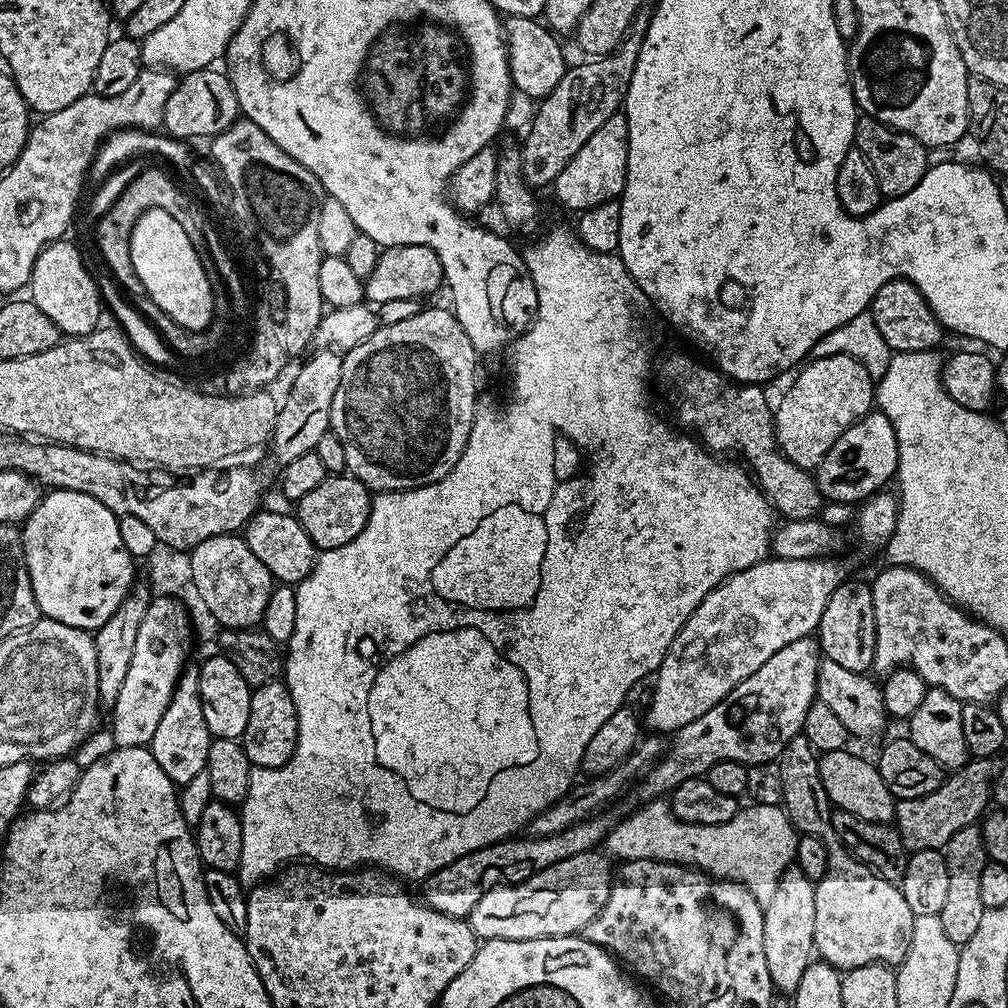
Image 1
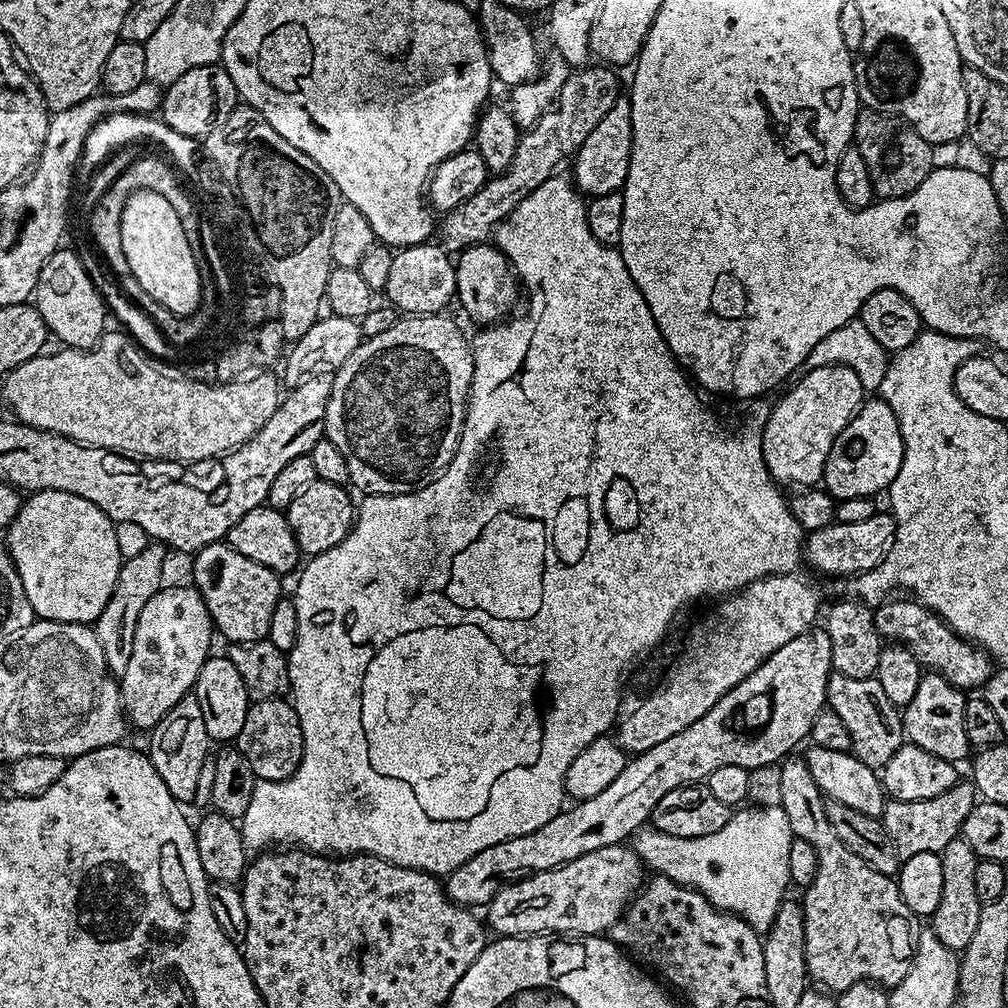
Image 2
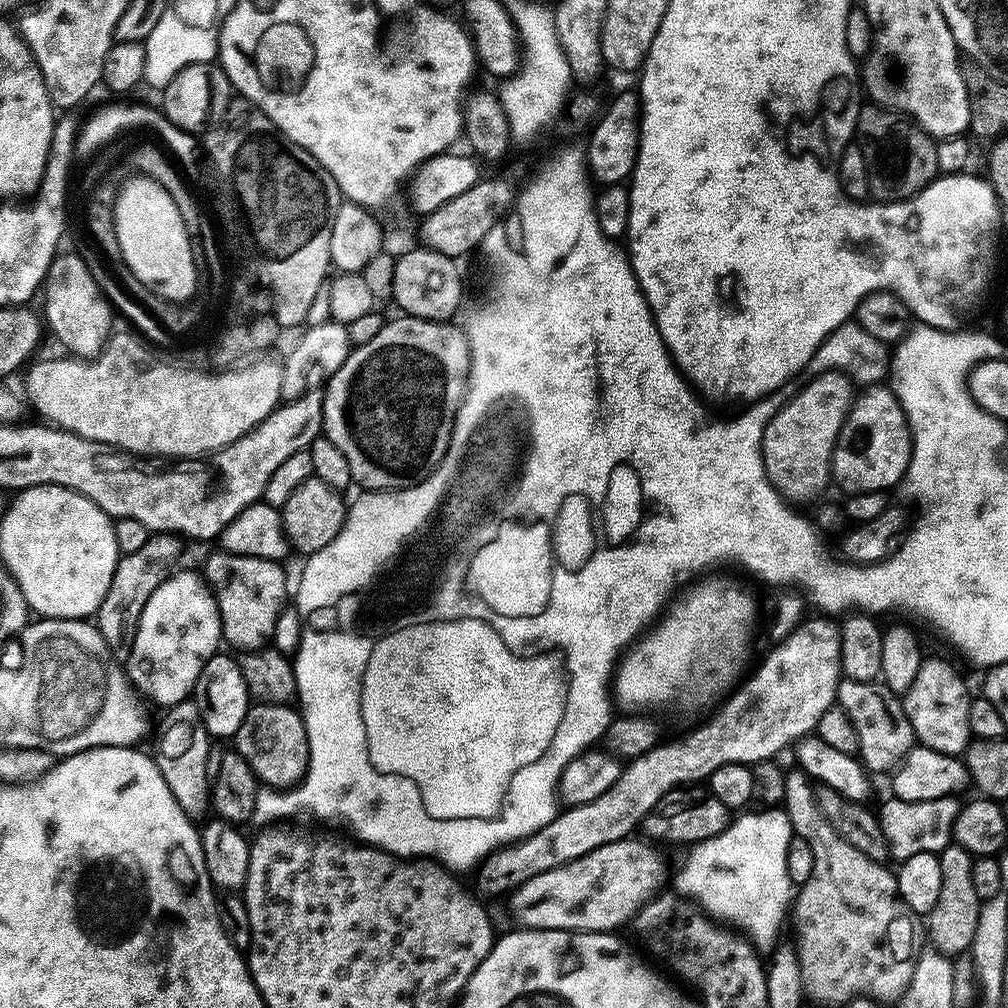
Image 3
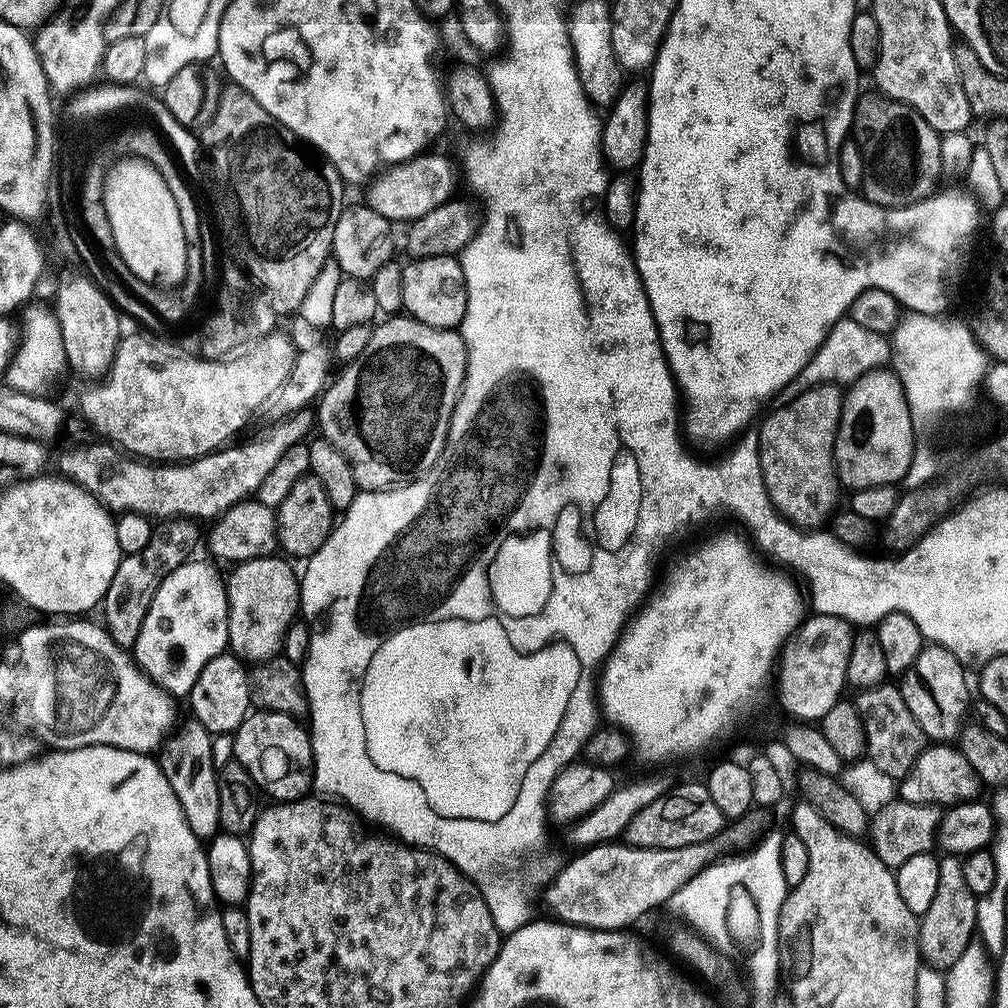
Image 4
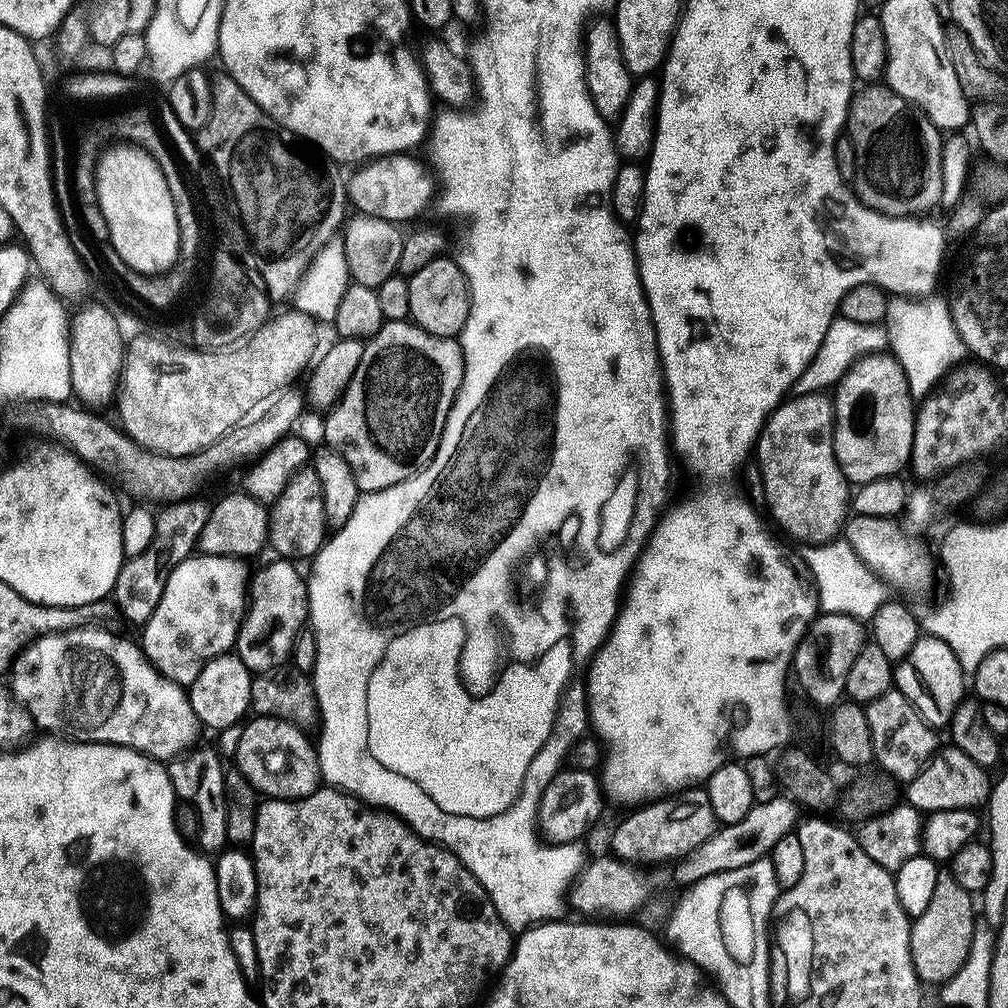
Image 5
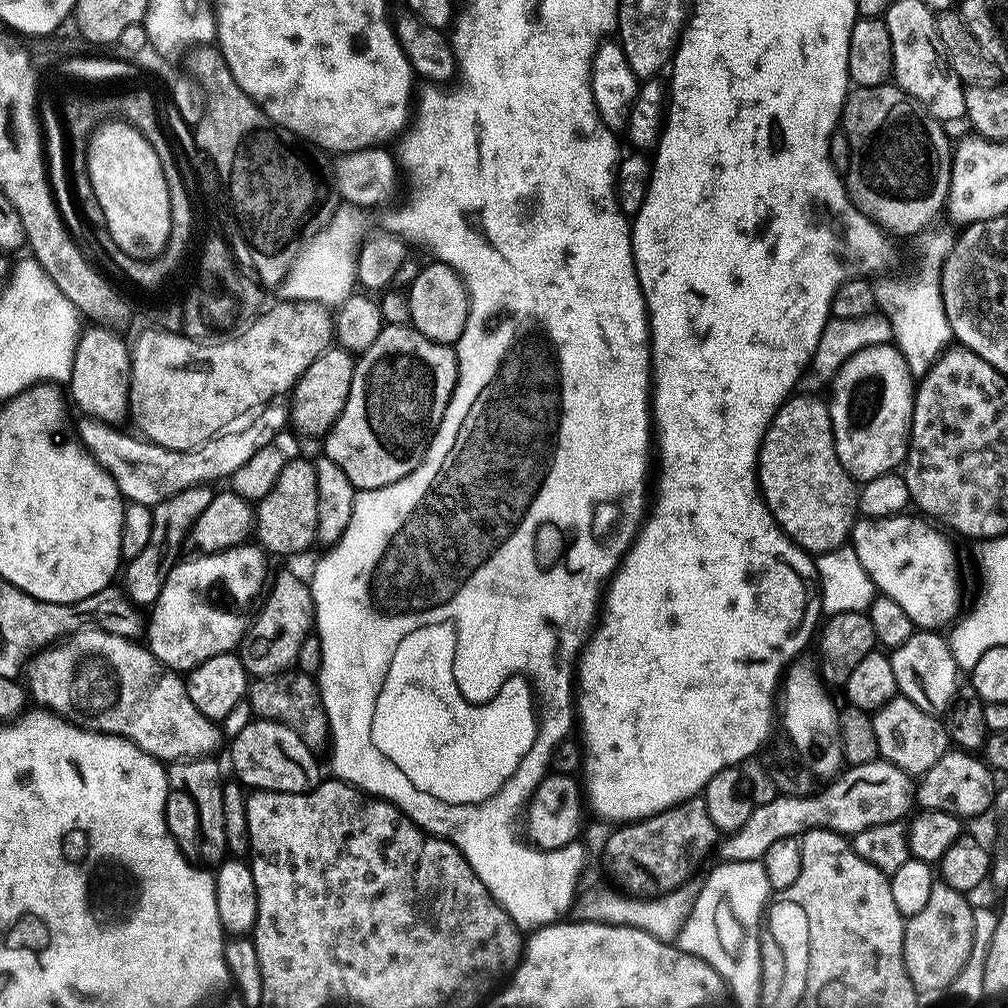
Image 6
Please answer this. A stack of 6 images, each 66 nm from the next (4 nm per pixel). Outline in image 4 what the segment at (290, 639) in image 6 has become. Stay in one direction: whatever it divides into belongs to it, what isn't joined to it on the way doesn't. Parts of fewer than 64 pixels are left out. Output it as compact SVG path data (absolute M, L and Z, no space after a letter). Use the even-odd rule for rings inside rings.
M276 554L245 560L235 567L238 569L226 582L229 606L228 643L235 655L253 665L281 655L284 636L301 611L298 572L287 564L287 559L284 560L279 560Z

